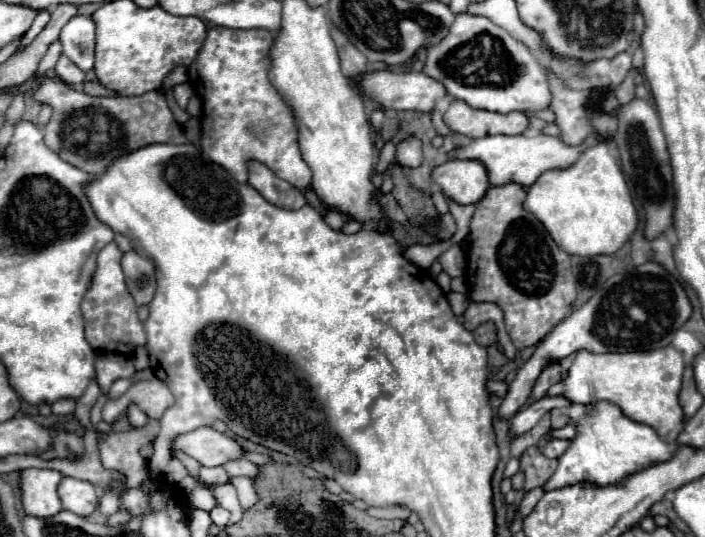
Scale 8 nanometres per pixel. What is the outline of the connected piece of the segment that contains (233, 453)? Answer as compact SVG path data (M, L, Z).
M207 426L177 436L173 448L183 450L203 466L223 466L225 462L239 460L245 454L237 440Z

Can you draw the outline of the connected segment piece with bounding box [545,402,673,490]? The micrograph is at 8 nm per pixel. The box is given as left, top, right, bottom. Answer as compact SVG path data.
M611 402L571 404L565 414L577 434L559 458L559 468L545 484L545 490L555 490L577 482L593 482L599 486L607 486L611 482L615 484L625 476L647 468L649 464L669 460L673 454L673 446L663 442L651 426L629 420L623 410Z

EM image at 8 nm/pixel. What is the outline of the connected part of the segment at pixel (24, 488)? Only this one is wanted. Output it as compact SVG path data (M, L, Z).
M27 468L19 472L19 488L23 510L37 518L51 518L61 512L61 500L57 496L57 486L61 474L55 470Z

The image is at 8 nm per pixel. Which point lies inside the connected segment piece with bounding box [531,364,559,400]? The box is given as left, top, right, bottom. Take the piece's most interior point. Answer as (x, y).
(551, 375)

